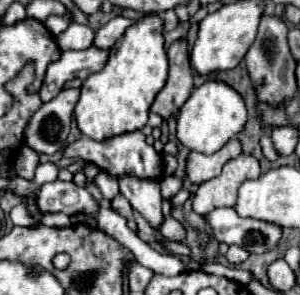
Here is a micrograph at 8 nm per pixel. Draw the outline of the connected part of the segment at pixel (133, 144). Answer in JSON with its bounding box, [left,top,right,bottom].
[64,130,162,178]

